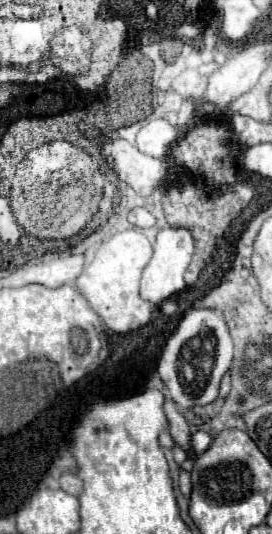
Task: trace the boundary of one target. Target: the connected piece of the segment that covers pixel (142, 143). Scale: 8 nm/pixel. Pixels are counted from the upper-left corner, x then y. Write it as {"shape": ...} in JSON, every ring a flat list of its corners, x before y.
{"shape":[[156,118,150,120,136,138,138,150,154,156,154,158,162,158,170,152,170,148,180,140,180,132,176,126,172,126,168,120,164,118]]}

